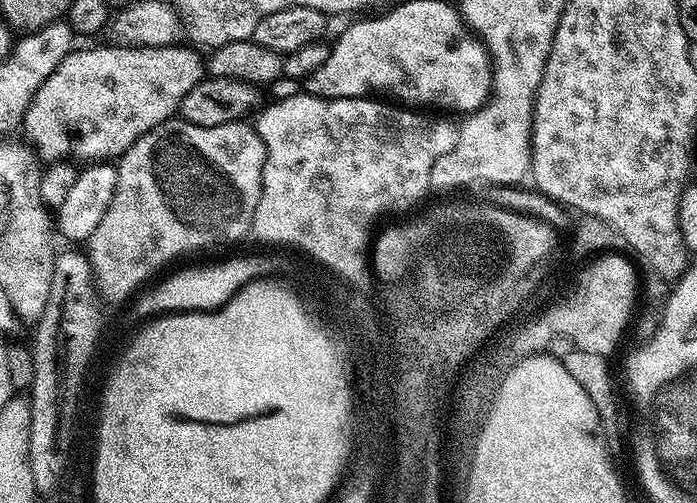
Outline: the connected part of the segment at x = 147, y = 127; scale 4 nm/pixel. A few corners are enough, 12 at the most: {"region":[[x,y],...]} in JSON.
{"region":[[77,47],[38,86],[44,162],[108,162],[205,79],[195,47]]}

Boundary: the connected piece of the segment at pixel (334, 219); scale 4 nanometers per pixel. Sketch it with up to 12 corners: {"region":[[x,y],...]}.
{"region":[[299,94],[254,120],[251,235],[361,277],[457,121]]}

